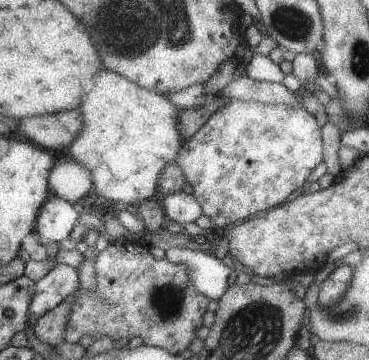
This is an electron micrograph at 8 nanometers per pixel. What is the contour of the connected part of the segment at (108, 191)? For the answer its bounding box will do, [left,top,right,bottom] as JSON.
[69,68,181,209]

